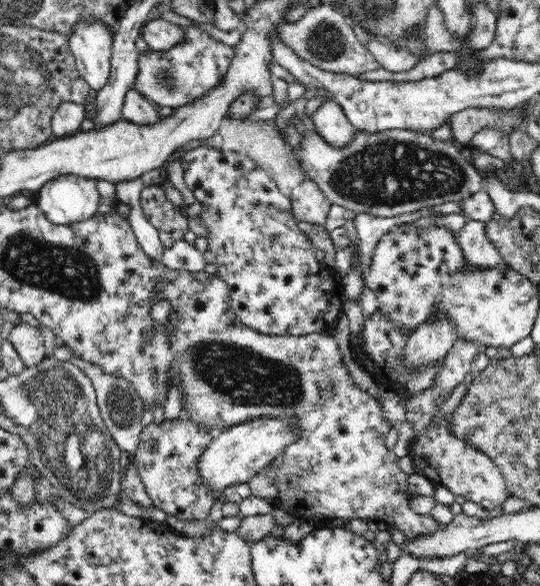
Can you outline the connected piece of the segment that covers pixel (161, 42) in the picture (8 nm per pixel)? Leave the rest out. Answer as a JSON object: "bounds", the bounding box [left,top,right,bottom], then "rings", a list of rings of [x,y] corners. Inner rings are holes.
{"bounds":[141,18,185,51],"rings":[[[163,18],[146,22],[141,37],[151,51],[166,51],[185,38],[184,27]]]}

